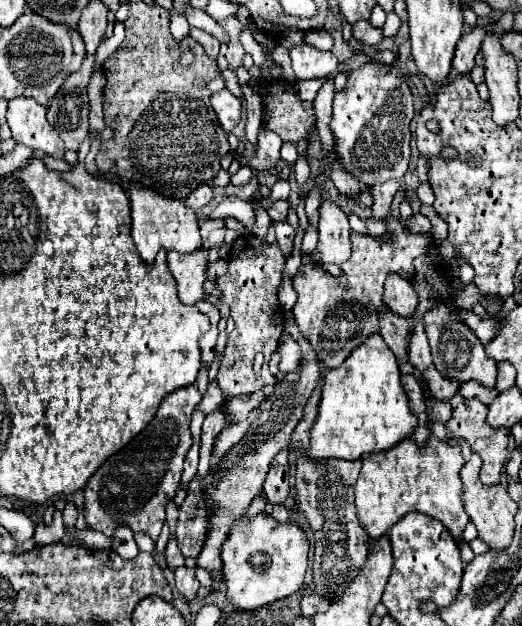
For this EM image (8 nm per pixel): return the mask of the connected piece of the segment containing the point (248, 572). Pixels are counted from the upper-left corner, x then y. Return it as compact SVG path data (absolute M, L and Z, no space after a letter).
M263 514L251 520L235 520L221 550L223 582L229 604L241 610L253 610L295 594L303 586L307 556L309 542L297 524L279 524Z

